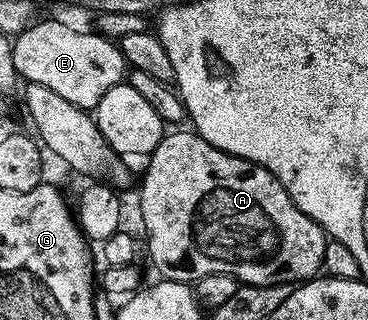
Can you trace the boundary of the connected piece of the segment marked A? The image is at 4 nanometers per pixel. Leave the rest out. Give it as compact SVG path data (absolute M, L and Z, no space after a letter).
M169 131L147 157L144 181L138 184L145 219L148 256L165 280L195 282L210 274L233 276L240 284L299 285L323 269L326 233L286 194L282 182L260 164L218 150L195 131Z

